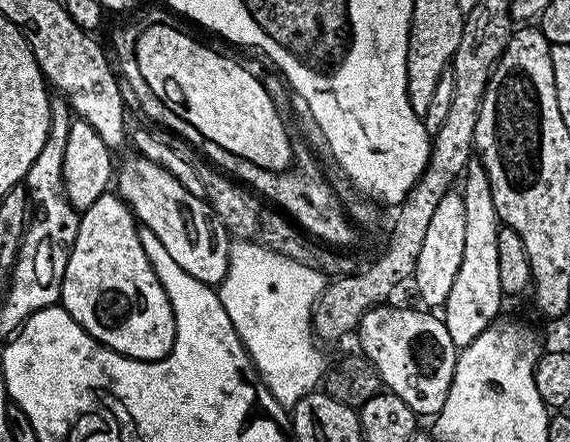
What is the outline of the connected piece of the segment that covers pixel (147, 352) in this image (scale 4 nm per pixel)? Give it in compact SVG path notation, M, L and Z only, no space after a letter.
M115 192L104 193L80 213L78 235L68 251L59 304L94 340L122 355L139 361L161 361L171 351L176 338L176 320L170 299L154 275L150 259L146 259L146 251L142 251L142 243L138 243L138 222L132 210Z

